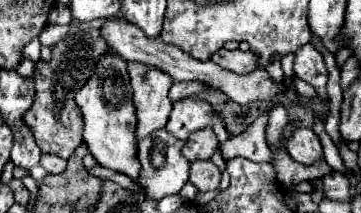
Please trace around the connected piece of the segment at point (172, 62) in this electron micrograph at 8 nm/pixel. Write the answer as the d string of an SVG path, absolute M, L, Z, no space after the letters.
M114 17L108 19L108 23L102 27L102 37L108 41L108 45L112 47L112 51L116 55L120 55L126 61L140 61L146 63L150 67L162 69L164 73L168 73L174 81L198 81L198 83L206 83L212 89L222 91L228 99L240 103L240 105L248 105L252 101L270 101L276 99L276 95L286 91L284 81L276 83L266 69L256 69L250 75L234 75L232 71L226 71L222 67L218 67L212 61L198 61L192 59L190 55L186 55L182 49L162 43L162 39L146 39L146 35L142 35L142 31L138 31L138 27L134 27L132 23L126 21L116 21Z

